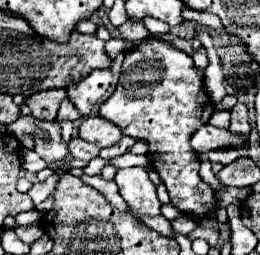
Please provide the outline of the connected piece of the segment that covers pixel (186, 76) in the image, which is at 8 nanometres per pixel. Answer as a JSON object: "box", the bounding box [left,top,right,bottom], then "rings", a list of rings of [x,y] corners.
{"box":[100,40,216,216],"rings":[[[152,40],[126,54],[118,86],[100,106],[100,116],[122,128],[126,136],[146,140],[153,162],[150,164],[164,180],[170,204],[196,216],[206,216],[216,208],[214,190],[200,178],[200,162],[190,148],[194,130],[206,124],[214,112],[214,104],[204,92],[202,82],[202,72],[196,70],[188,54],[168,42]]]}

